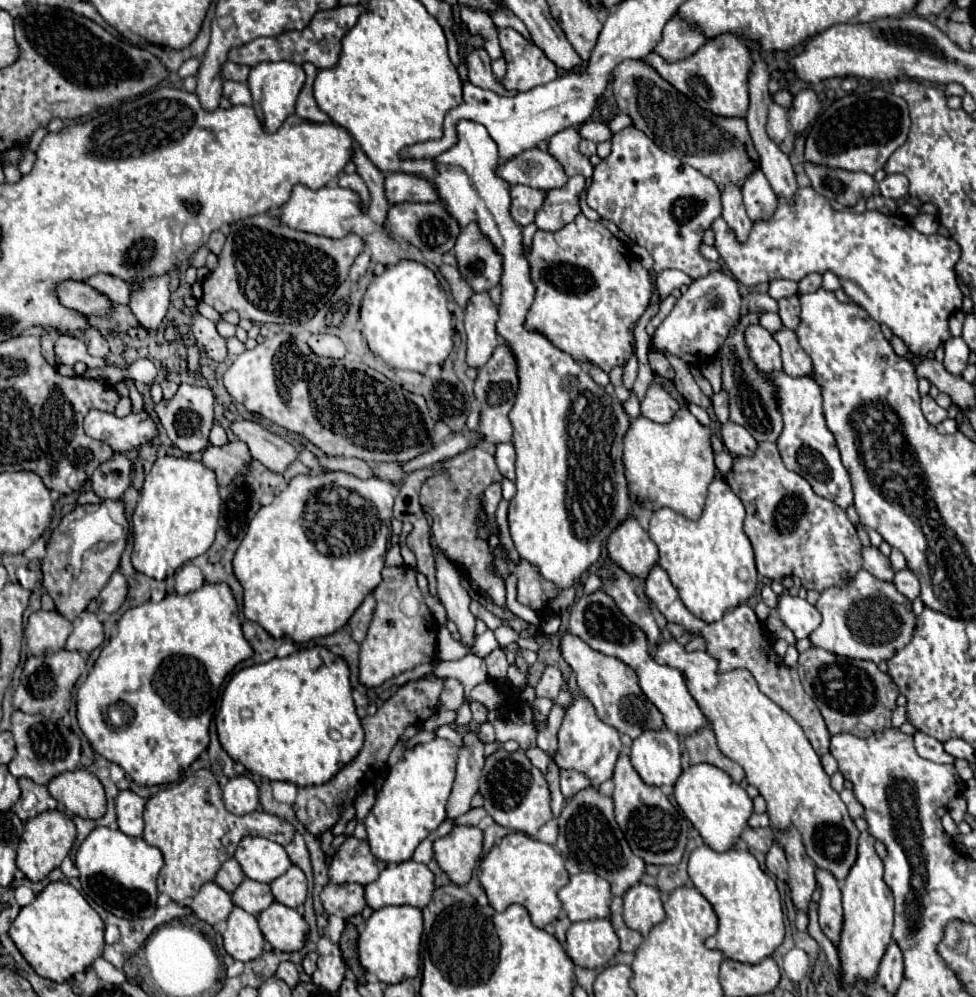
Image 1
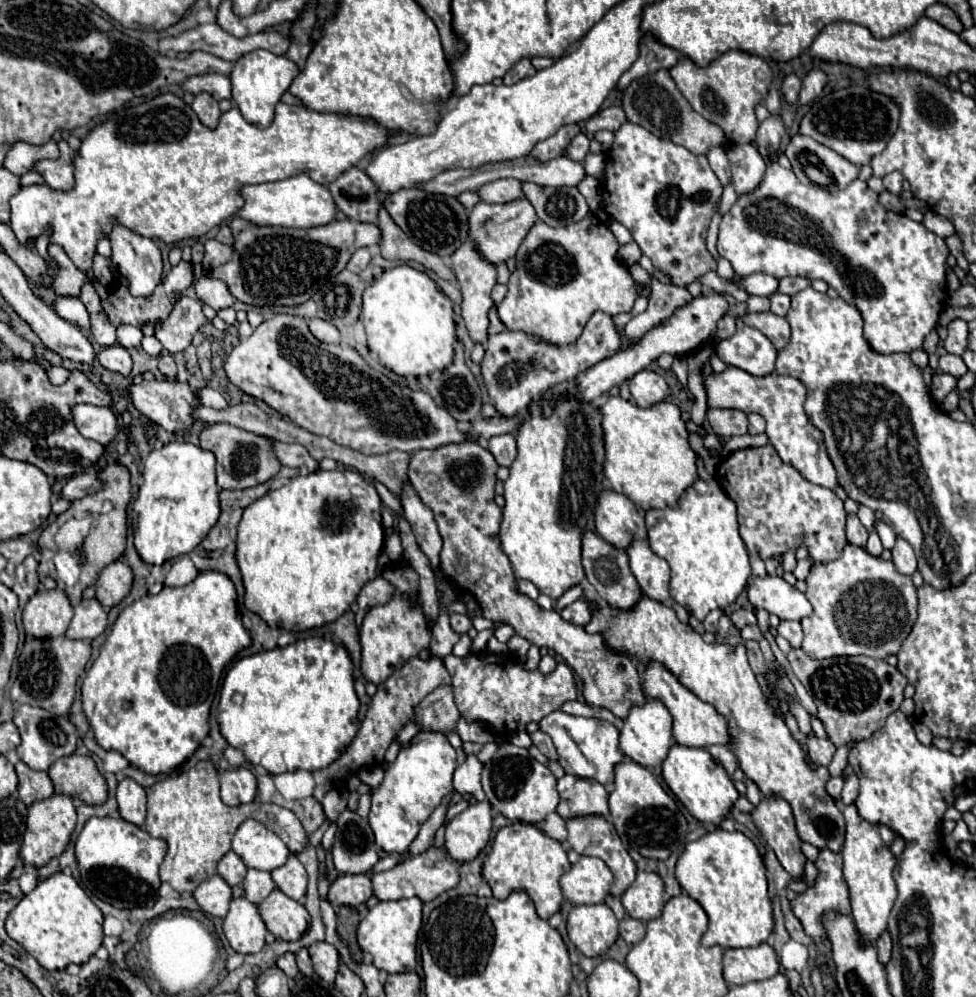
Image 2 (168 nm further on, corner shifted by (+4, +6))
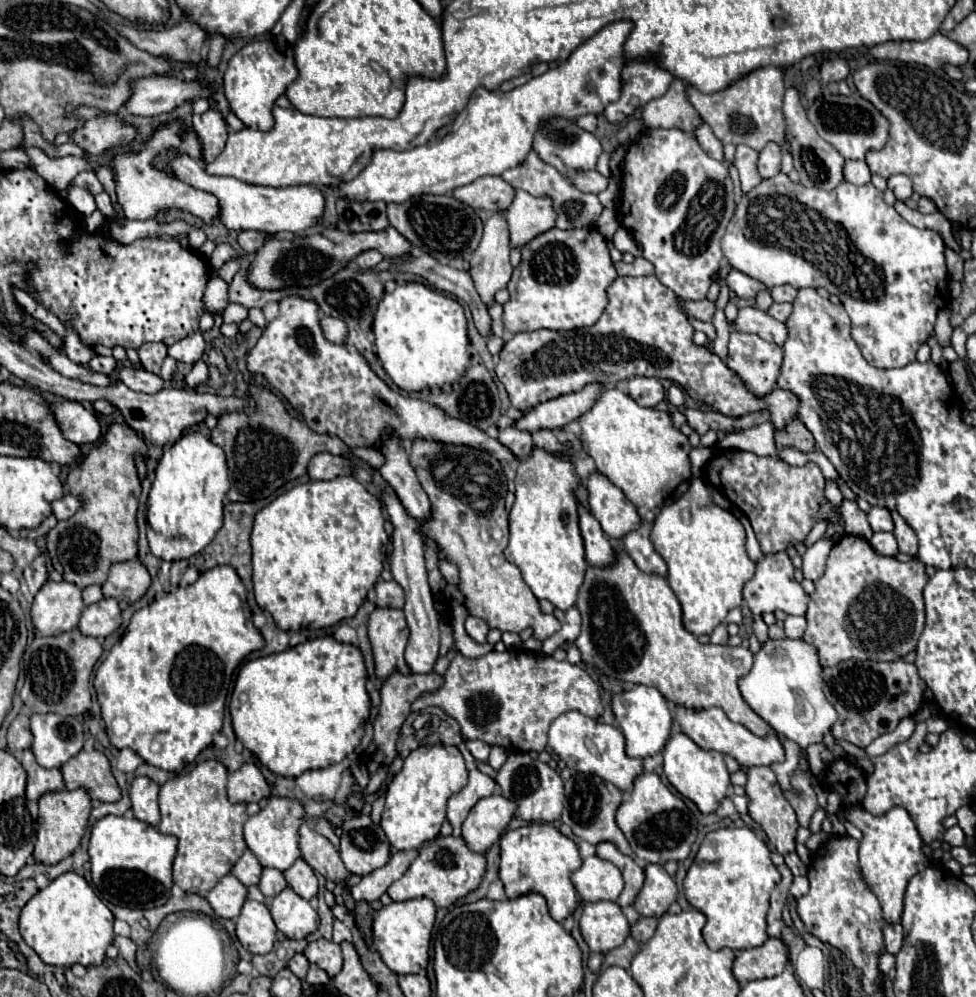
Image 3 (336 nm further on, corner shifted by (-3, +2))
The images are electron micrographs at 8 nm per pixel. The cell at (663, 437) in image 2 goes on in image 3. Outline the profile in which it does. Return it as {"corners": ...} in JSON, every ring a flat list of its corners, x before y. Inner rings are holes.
{"corners":[[604,388,598,402,578,418,582,426,582,440,588,442,588,454,594,458,598,470,618,486,626,498,636,506,646,522,654,522,666,500,684,494,690,488,690,442,674,428,672,416,656,408,644,408,618,388]]}

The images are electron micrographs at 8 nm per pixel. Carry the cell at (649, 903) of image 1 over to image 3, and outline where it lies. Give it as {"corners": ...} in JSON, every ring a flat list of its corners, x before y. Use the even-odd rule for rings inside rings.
{"corners":[[648,864,646,882,638,892,638,898,634,900,634,908,638,910,640,916,660,918,676,900,676,896,678,896,676,884,666,874,666,870,660,864]]}

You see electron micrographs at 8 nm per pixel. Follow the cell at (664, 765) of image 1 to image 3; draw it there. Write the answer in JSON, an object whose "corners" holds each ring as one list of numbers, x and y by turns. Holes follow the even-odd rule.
{"corners":[[636,684,630,690,624,690,612,696,612,710,620,722,620,728,626,738,626,754,632,758,646,758,662,752,670,734,672,734,672,714,668,700,652,686]]}

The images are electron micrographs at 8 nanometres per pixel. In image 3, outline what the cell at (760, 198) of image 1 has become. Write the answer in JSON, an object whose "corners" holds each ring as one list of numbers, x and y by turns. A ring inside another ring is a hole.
{"corners":[[738,146,736,148,734,164,740,172,740,182,742,182,744,194,748,194,754,186,758,186,762,182,762,176,758,174,758,152,752,150,750,146]]}

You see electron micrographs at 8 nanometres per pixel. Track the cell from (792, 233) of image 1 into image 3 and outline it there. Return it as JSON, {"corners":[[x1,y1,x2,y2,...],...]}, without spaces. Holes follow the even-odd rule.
{"corners":[[778,172,742,196,722,238,722,252,736,270,764,282,768,288,792,284,794,288,826,288,836,294,852,320,854,342,876,368,900,368,914,362,918,348,934,336,936,314,950,298,940,234,908,224,884,202,882,192,872,182,862,186,844,182,826,192,794,184,784,172]]}

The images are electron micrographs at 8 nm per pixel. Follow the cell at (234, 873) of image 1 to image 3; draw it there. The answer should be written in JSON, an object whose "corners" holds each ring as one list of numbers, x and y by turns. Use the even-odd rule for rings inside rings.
{"corners":[[246,850,242,854,242,858,232,866,230,874,234,874,244,886,252,886,252,884,258,884,260,874,262,874,262,866,256,860,256,856,250,850]]}

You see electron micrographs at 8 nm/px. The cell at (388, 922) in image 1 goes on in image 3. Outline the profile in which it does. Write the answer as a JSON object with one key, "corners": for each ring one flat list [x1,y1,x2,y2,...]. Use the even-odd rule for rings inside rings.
{"corners":[[414,898,404,902,392,902,376,912,372,924,372,942,386,968,394,974,418,974,428,966,428,948,434,926,436,906,430,898]]}

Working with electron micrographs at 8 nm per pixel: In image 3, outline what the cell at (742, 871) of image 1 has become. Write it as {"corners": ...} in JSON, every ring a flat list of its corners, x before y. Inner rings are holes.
{"corners":[[718,828,706,834,684,878,684,894,708,918,702,930,708,948,746,950,762,946,768,938,768,898,778,882,780,872,770,860,768,846,750,828]]}

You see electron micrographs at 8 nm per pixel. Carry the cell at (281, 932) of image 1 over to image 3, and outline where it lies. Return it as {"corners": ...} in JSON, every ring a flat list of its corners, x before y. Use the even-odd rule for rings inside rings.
{"corners":[[292,888,282,890,272,898,270,914,274,918,276,928,292,940,300,940,310,936,318,928,316,910,300,898]]}

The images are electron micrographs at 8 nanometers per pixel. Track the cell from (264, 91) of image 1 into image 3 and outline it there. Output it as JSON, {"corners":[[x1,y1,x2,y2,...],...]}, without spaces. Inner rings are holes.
{"corners":[[256,40,256,42,246,44,240,52,232,56,228,70,224,74,224,94,230,102,230,108,244,122,244,126,270,130,274,126,274,116,272,116,274,102,278,100,278,96,286,92,286,88,296,78,298,78,298,68,296,68,290,48,288,48,288,58,286,58,274,42]]}

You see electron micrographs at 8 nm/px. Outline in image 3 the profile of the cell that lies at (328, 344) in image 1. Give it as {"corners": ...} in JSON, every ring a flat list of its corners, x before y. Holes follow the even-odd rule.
{"corners":[[322,316,320,326,322,326,322,332,324,332,326,340,330,340,334,344,344,344,346,342,348,330,346,330,346,324,342,320,330,318,330,316]]}

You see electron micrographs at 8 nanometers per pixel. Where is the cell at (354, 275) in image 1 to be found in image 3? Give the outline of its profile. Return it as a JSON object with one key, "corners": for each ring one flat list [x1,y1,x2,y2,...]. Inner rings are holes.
{"corners":[[368,250,368,252,362,252,356,256,356,264,360,270,372,270,384,256,376,250]]}

